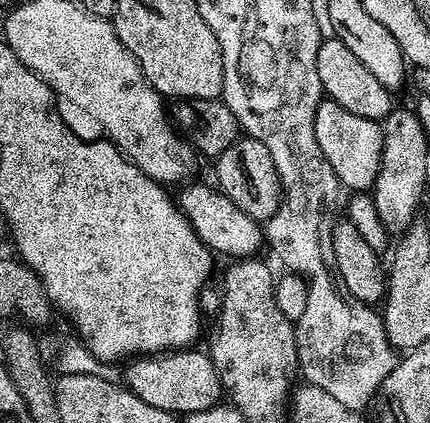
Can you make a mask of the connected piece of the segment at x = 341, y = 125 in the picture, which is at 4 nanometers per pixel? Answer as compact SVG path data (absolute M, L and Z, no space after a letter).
M322 100L315 112L315 140L319 140L319 148L323 148L323 156L327 156L327 164L331 164L342 187L346 186L349 192L372 191L383 153L381 122L355 116L355 112L347 112L339 104Z

